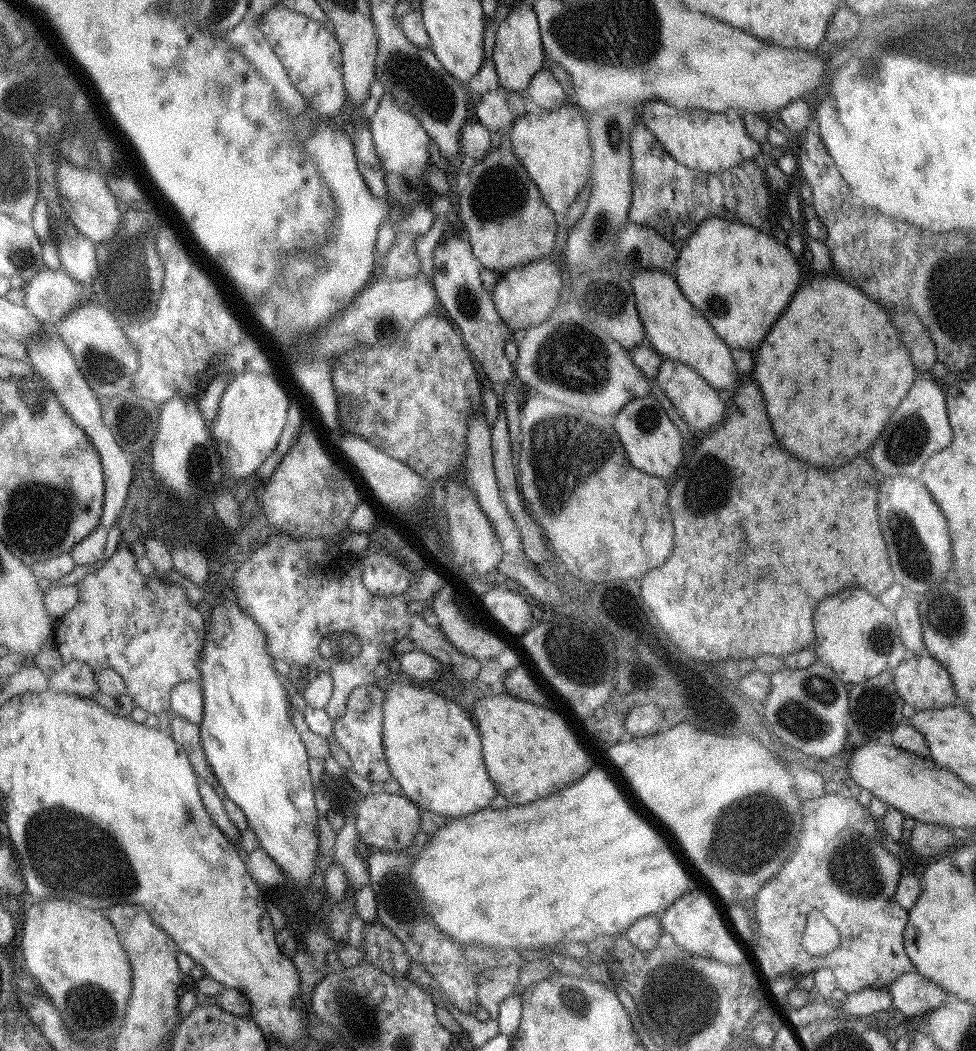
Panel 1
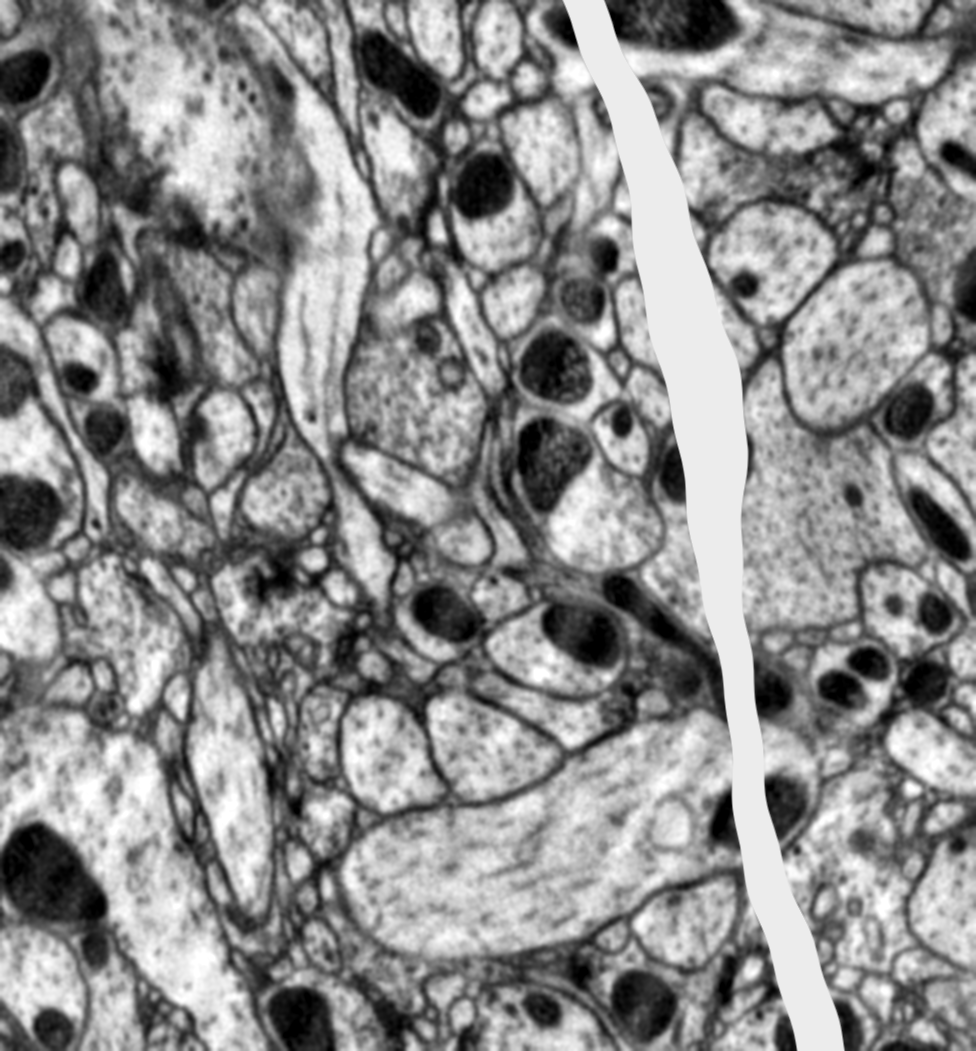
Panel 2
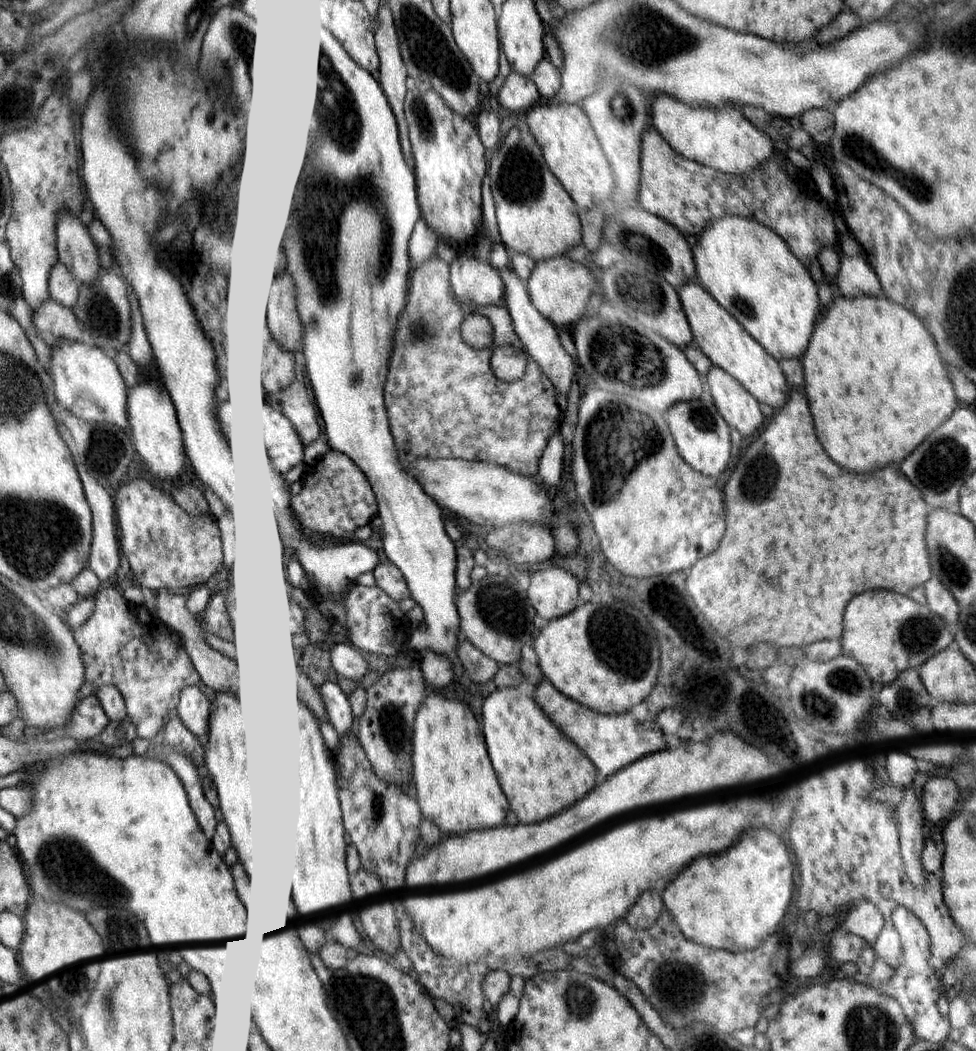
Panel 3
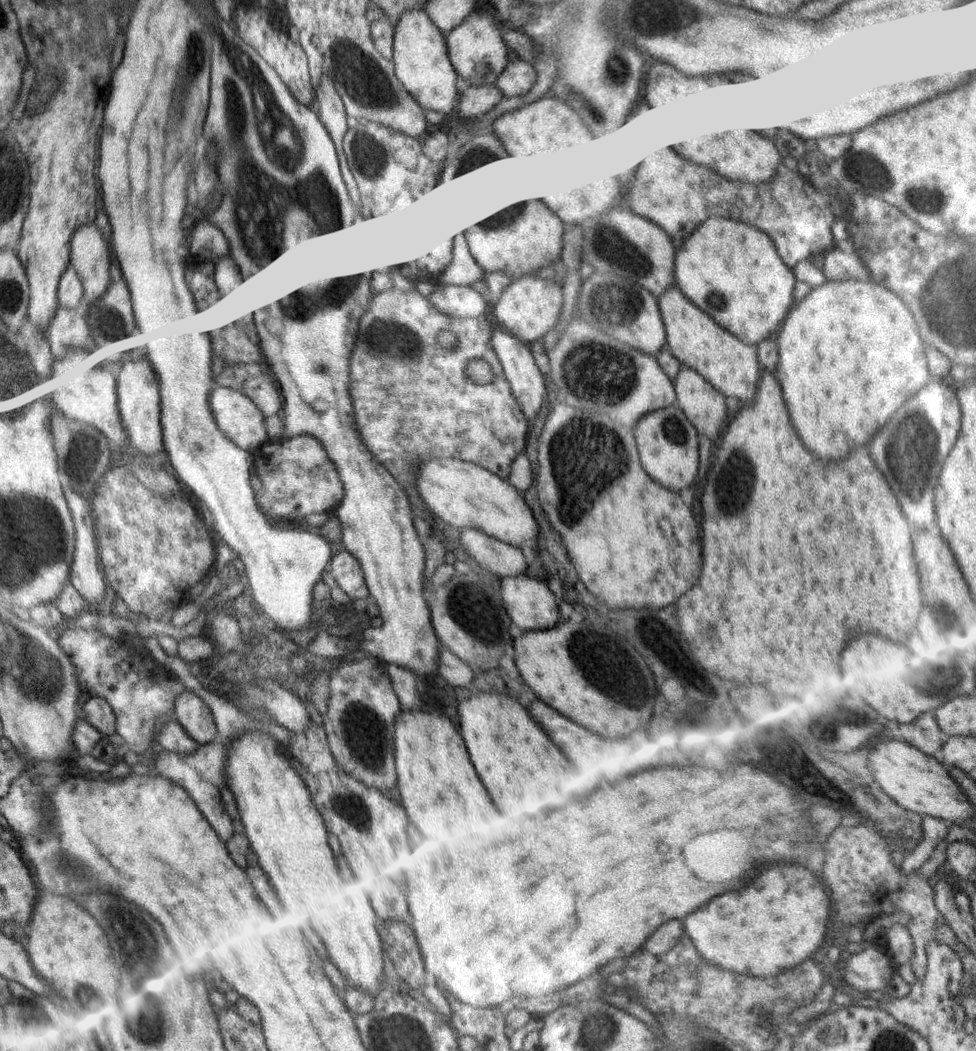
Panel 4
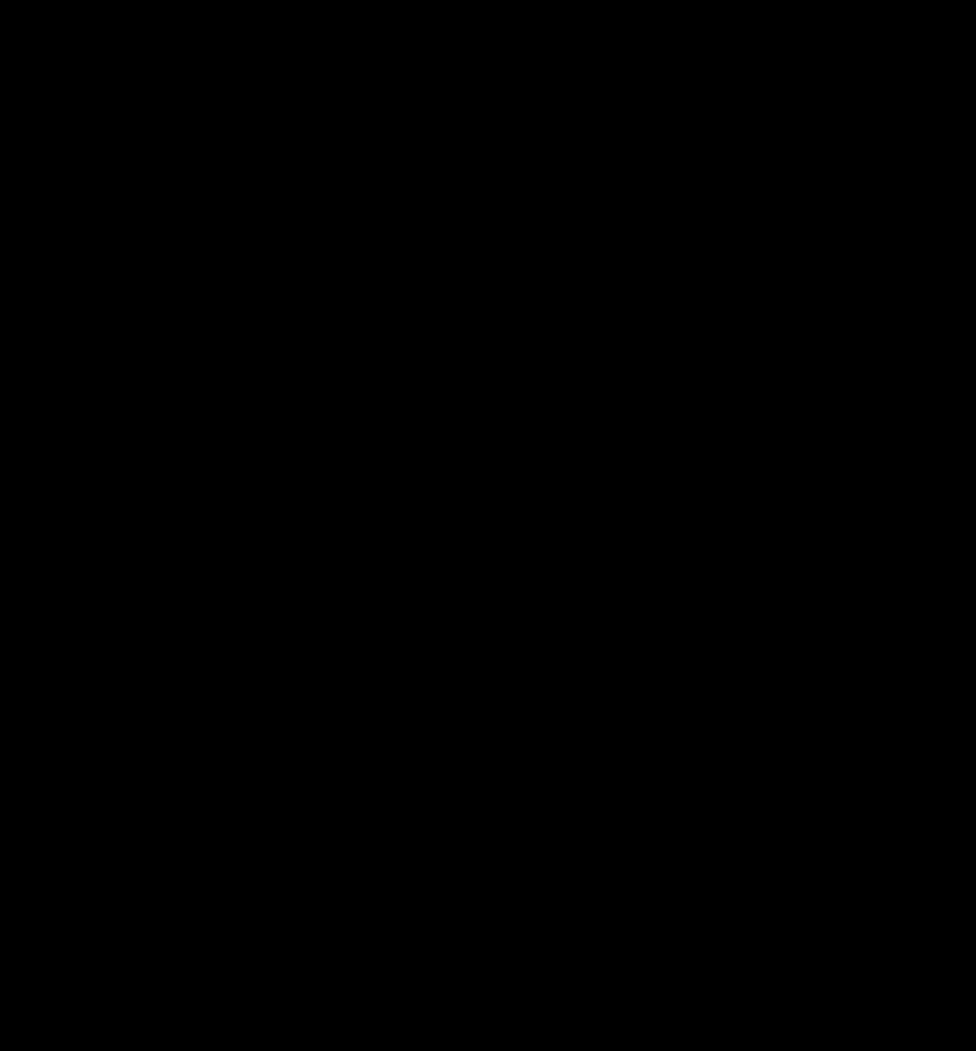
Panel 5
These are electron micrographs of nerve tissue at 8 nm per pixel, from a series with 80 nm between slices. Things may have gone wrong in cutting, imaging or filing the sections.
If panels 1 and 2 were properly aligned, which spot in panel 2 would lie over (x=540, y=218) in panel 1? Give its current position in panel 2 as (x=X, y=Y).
(x=525, y=216)

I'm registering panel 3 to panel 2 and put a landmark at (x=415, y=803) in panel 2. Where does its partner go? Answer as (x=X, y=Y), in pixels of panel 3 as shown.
(x=478, y=822)

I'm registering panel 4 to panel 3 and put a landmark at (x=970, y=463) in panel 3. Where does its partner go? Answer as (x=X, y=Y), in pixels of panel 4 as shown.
(x=940, y=452)

